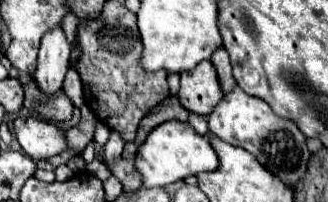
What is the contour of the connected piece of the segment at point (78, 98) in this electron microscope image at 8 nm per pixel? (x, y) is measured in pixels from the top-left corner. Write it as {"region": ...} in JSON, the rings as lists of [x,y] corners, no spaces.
{"region":[[[68,69],[62,91],[72,99],[72,103],[74,103],[76,107],[82,107],[82,105],[84,105],[84,97],[82,97],[82,81],[80,81],[80,75],[78,75],[74,69]]]}

